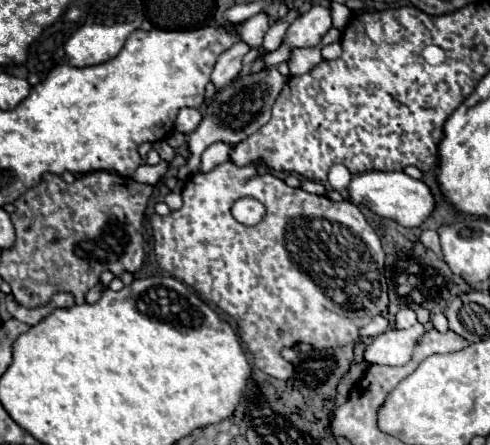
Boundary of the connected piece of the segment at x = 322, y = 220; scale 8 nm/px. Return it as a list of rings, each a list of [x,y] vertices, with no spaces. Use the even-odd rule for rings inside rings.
[[[225,162],[225,164],[219,164],[213,172],[209,174],[193,174],[187,182],[185,182],[185,188],[183,188],[183,206],[175,212],[171,212],[169,216],[159,216],[155,214],[151,218],[151,228],[153,228],[153,240],[155,240],[155,256],[157,256],[157,262],[163,270],[171,272],[177,280],[185,282],[187,286],[195,288],[203,298],[207,298],[211,304],[215,304],[219,310],[227,312],[235,322],[237,322],[237,334],[241,336],[241,340],[247,344],[249,352],[253,354],[255,358],[255,366],[259,370],[263,370],[265,374],[273,376],[273,378],[279,378],[279,380],[287,380],[291,378],[291,364],[281,356],[281,350],[287,348],[287,346],[295,346],[299,342],[305,342],[305,344],[311,344],[313,348],[317,350],[323,350],[323,348],[337,348],[337,346],[347,346],[347,344],[353,344],[359,340],[359,330],[363,326],[367,326],[377,314],[381,314],[387,304],[389,304],[389,298],[387,298],[387,280],[385,280],[385,274],[383,274],[383,260],[385,260],[385,252],[381,248],[381,240],[379,236],[375,234],[375,230],[371,228],[371,224],[367,222],[367,218],[363,216],[363,212],[359,210],[359,206],[343,200],[343,202],[333,202],[329,200],[327,196],[317,196],[317,194],[309,194],[301,188],[291,188],[287,186],[283,180],[275,178],[273,174],[267,174],[269,170],[261,164],[249,164],[245,168],[237,168],[235,164],[231,162]],[[243,196],[251,196],[251,198],[257,198],[261,204],[265,204],[267,208],[267,214],[265,218],[257,224],[257,226],[245,226],[245,224],[239,224],[233,216],[231,216],[231,204]]]

